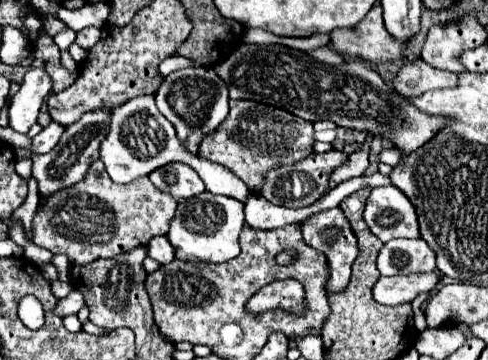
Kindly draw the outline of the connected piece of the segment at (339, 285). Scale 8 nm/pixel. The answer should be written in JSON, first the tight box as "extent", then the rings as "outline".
{"extent":[303,207,359,291],"outline":[[[335,207],[335,209],[321,211],[313,217],[309,217],[303,223],[303,237],[305,237],[305,241],[309,241],[309,245],[313,245],[313,249],[325,253],[325,257],[327,257],[327,263],[329,263],[329,269],[331,269],[329,281],[325,285],[327,291],[343,291],[345,285],[349,283],[349,277],[351,277],[351,265],[353,265],[355,257],[359,255],[357,237],[353,233],[345,213],[339,207]]]}

